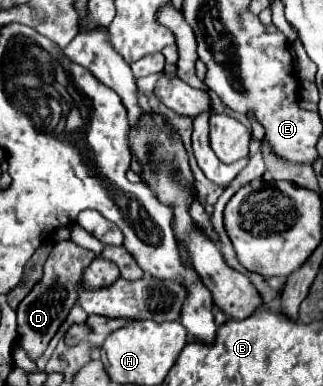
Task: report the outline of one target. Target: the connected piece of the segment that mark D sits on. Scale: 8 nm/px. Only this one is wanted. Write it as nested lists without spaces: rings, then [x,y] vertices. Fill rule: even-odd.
[[[60,241],[54,245],[48,261],[44,263],[44,275],[42,279],[34,285],[34,289],[24,297],[24,301],[18,307],[18,335],[20,335],[20,345],[24,347],[26,355],[36,361],[48,347],[50,339],[56,335],[64,319],[68,317],[70,309],[76,303],[76,281],[82,279],[82,271],[88,263],[92,263],[96,255],[88,249],[78,247],[72,241]]]

